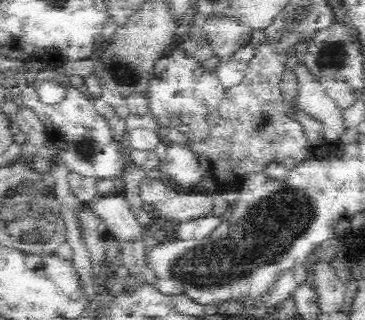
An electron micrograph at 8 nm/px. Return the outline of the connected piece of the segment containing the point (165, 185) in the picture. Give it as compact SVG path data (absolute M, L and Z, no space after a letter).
M145 176L140 183L141 187L141 200L145 206L151 210L159 210L161 217L165 222L171 220L177 224L184 223L185 221L192 221L198 219L198 217L205 217L212 215L213 209L213 195L203 193L201 191L177 193L174 191L173 185L163 178L150 179Z

